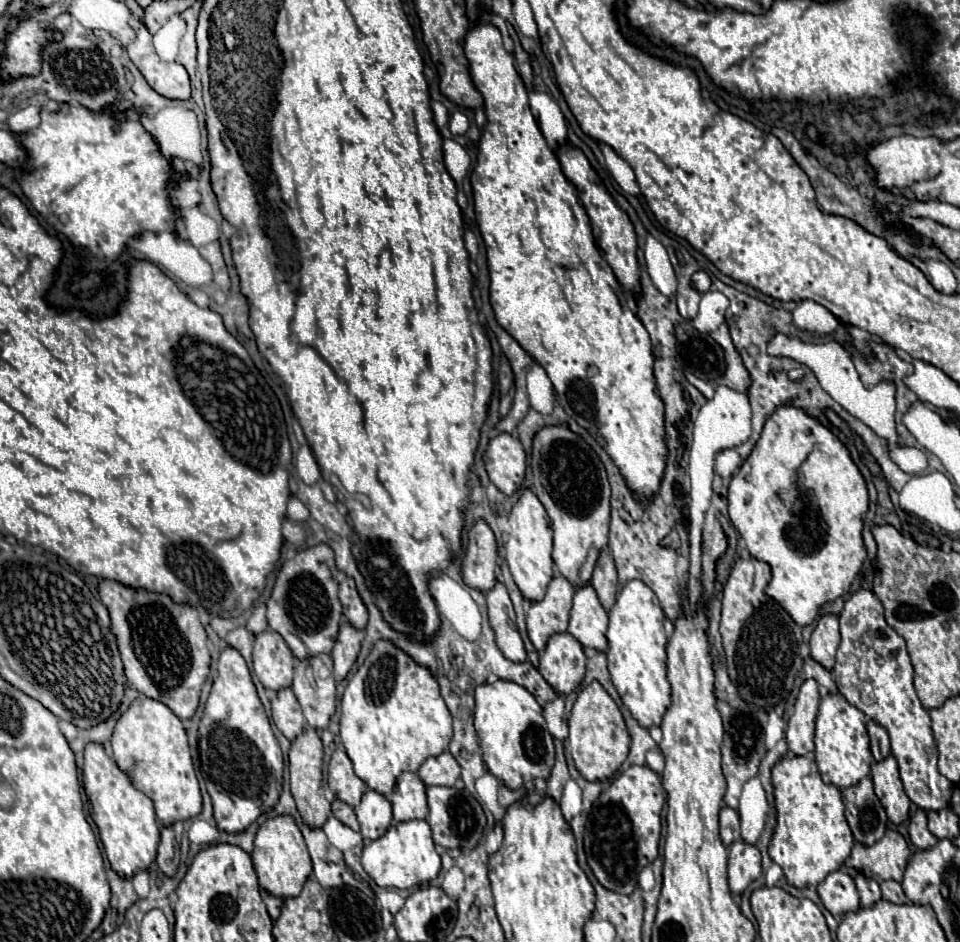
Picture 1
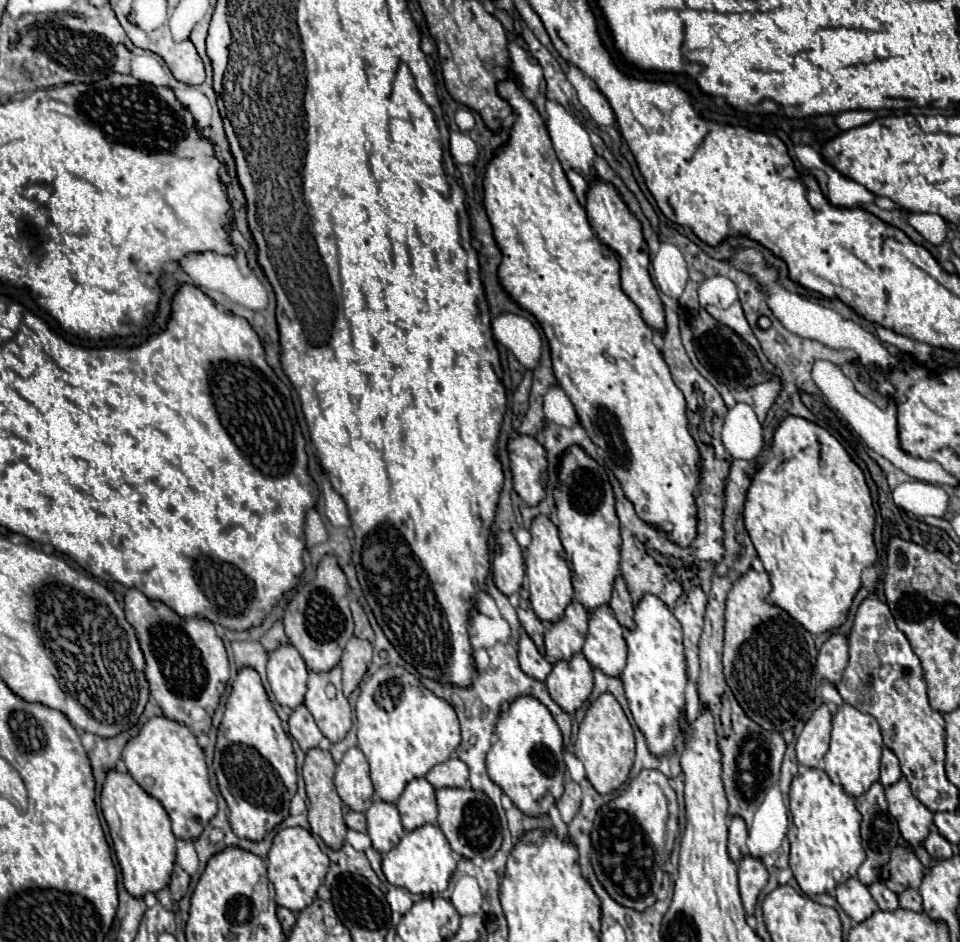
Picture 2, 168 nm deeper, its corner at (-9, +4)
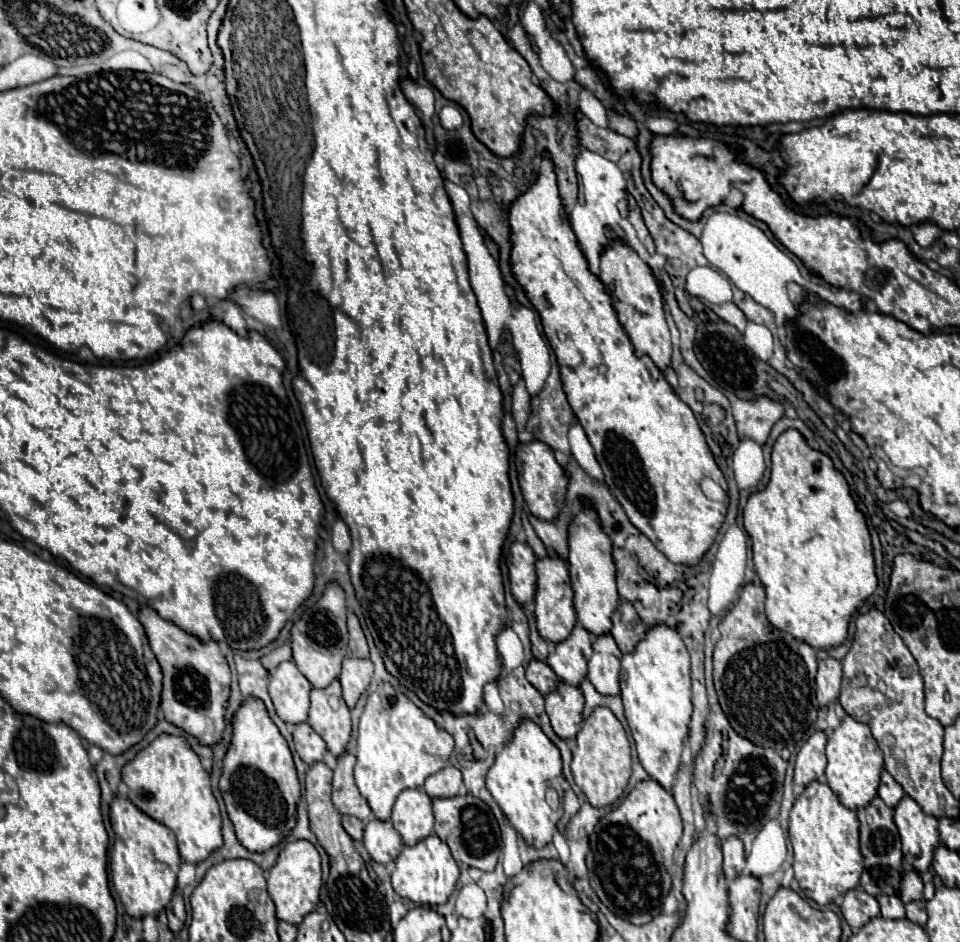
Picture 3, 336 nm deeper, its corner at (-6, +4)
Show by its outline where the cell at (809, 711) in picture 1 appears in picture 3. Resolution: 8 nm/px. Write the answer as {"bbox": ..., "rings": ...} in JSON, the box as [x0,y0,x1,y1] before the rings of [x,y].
{"bbox":[795,732,825,786],"rings":[[[813,732],[807,742],[801,746],[797,760],[795,760],[795,784],[807,786],[813,780],[825,780],[825,732]]]}

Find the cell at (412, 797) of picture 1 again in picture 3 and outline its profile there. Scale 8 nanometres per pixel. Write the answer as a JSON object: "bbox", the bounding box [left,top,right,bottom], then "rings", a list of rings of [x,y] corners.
{"bbox":[391,788,433,846],"rings":[[[423,788],[403,790],[393,806],[391,824],[401,834],[405,846],[413,846],[433,832],[431,798]]]}

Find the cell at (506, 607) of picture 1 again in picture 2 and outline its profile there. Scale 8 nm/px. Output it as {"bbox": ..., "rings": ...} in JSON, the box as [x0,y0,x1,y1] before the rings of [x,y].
{"bbox":[518,634,552,682],"rings":[[[522,634],[518,642],[518,660],[520,660],[520,668],[538,682],[544,682],[546,676],[552,672],[552,664],[538,652],[534,642],[526,634]]]}

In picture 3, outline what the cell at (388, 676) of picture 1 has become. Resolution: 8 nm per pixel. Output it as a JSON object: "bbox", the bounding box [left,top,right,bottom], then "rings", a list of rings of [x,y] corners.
{"bbox":[355,684,453,820],"rings":[[[379,684],[365,702],[357,728],[355,782],[375,818],[389,820],[401,790],[421,788],[425,778],[449,764],[453,736],[439,728],[421,708],[391,684]]]}

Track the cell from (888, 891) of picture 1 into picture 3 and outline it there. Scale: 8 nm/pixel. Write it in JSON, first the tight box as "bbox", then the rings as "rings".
{"bbox":[905,902,927,924],"rings":[[[911,902],[911,904],[905,904],[905,912],[907,912],[907,918],[911,922],[917,922],[917,924],[925,924],[927,922],[927,912],[925,912],[925,904],[923,902]]]}

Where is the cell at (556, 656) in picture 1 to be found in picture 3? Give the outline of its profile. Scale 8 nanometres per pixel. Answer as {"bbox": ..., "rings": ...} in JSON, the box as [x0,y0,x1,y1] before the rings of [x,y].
{"bbox":[545,680,583,738],"rings":[[[559,680],[559,688],[545,696],[545,712],[551,720],[553,730],[561,738],[575,738],[581,728],[581,712],[583,712],[583,692],[579,686],[567,684]]]}

